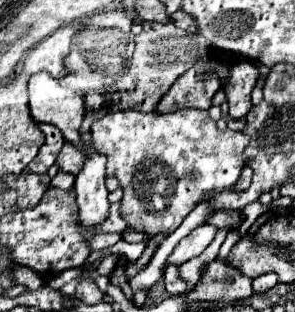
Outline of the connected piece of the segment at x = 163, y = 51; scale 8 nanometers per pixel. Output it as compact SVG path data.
M174 23L166 25L152 25L148 31L142 31L134 39L136 49L132 55L132 61L124 73L122 79L118 79L112 85L104 85L100 89L86 91L86 117L82 121L80 131L86 133L90 129L90 123L94 119L100 119L106 111L120 111L120 109L138 109L138 111L154 111L158 105L158 99L174 85L174 81L188 71L196 61L208 55L208 43L198 33L186 33L178 29Z

